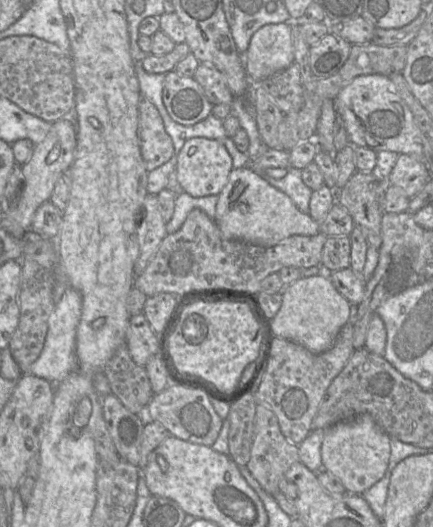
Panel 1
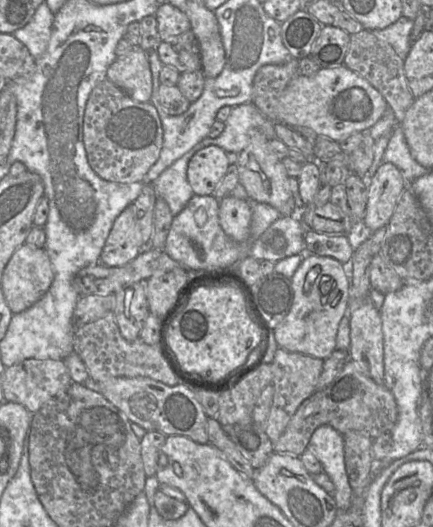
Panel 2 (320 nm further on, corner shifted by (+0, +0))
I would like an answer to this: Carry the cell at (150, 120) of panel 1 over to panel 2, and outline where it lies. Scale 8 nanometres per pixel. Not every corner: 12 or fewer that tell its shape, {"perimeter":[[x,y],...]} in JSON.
{"perimeter":[[109,79],[84,111],[88,163],[102,179],[143,182],[163,128],[151,102]]}

